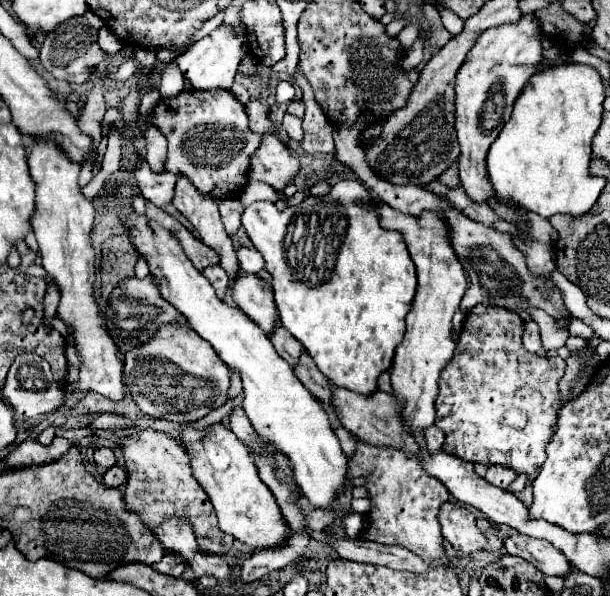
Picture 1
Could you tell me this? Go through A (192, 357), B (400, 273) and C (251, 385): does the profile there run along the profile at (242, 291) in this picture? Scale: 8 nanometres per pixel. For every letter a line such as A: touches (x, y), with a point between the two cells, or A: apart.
A: apart
B: touches (275, 303)
C: touches (252, 320)

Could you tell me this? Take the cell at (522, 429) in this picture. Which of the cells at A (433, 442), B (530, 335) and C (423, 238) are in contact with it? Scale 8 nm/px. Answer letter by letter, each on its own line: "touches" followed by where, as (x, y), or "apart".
A: touches (443, 434)
B: touches (521, 341)
C: touches (437, 399)

